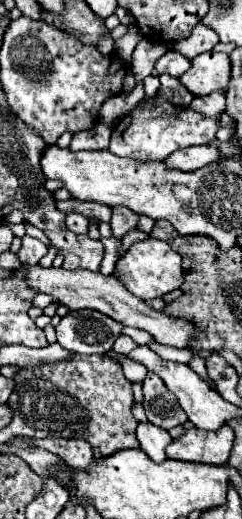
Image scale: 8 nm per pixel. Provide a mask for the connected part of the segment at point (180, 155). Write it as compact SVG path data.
M205 144L205 146L191 146L189 150L177 150L177 154L171 154L167 162L177 170L197 170L219 158L221 158L219 148L215 148L213 144Z

